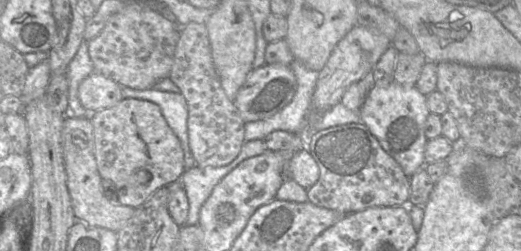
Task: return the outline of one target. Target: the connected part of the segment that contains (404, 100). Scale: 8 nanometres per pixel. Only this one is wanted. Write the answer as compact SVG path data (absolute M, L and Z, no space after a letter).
M394 80L387 85L375 85L366 96L359 110L361 123L368 127L381 147L396 160L408 177L411 177L419 168L424 168L424 165L426 165L424 151L428 139L425 135L425 123L429 113L424 94L415 86L403 86Z

